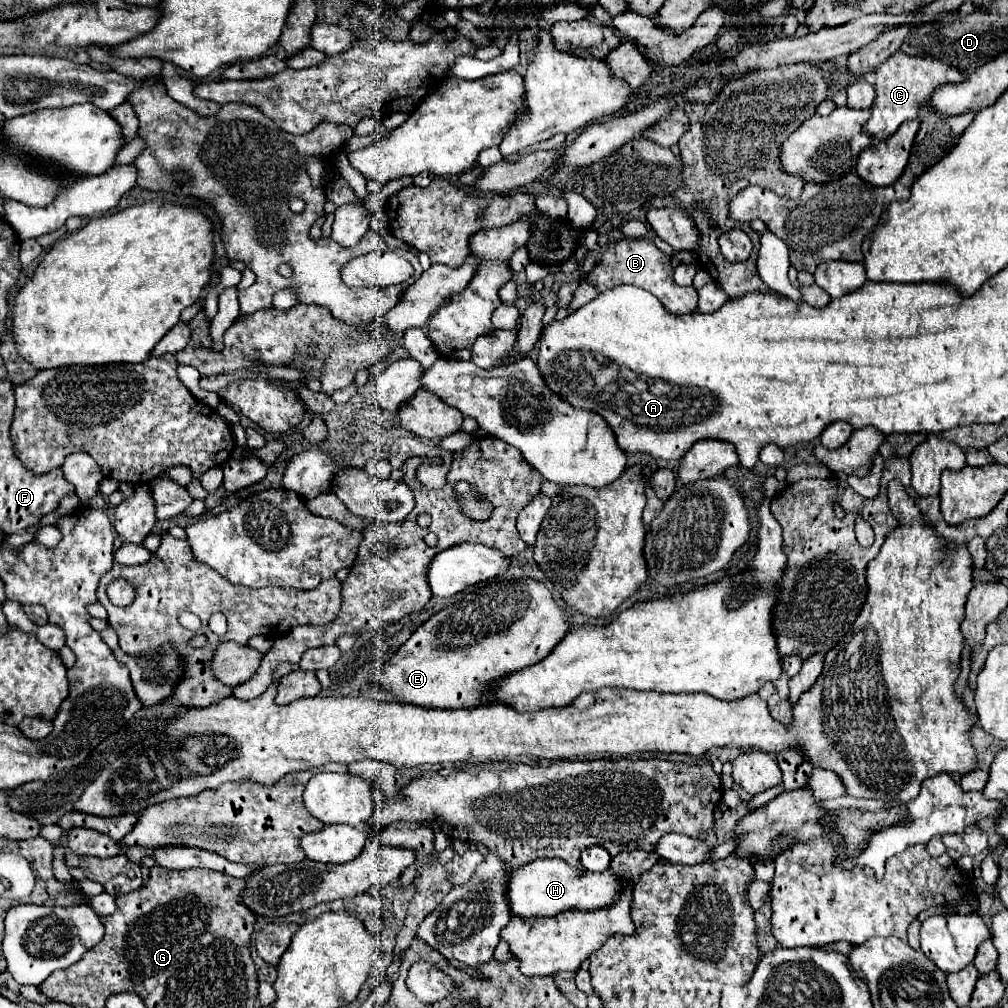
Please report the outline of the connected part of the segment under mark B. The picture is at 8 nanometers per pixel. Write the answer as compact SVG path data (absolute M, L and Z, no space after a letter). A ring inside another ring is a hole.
M633 238L633 240L619 240L615 244L609 244L609 248L603 252L601 262L583 278L573 292L573 300L569 304L569 314L579 310L583 304L597 298L603 290L615 288L617 284L633 284L643 290L649 290L653 296L661 300L661 304L673 312L673 314L691 314L697 308L697 290L693 286L683 288L677 286L673 280L673 274L669 272L669 256L663 254L653 240L649 238Z

